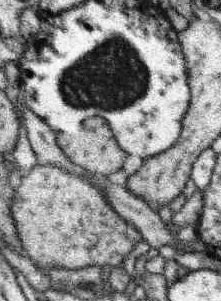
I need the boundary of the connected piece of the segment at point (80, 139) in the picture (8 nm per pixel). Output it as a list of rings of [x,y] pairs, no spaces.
[[[90,117],[85,120],[82,127],[75,131],[57,131],[57,138],[59,145],[63,147],[63,151],[72,162],[100,176],[107,176],[112,172],[122,170],[122,166],[128,158],[127,150],[120,146],[119,139],[116,138],[115,131],[112,130],[106,118]]]

